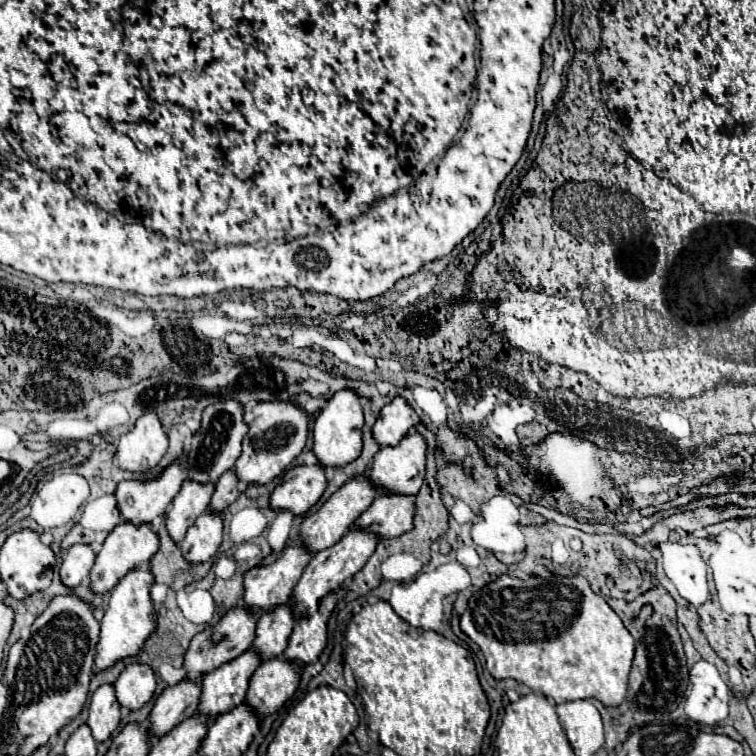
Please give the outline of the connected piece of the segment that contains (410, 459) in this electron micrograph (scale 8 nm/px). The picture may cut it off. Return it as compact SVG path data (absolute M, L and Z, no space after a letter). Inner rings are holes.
M414 432L412 436L406 436L398 446L394 448L380 448L378 454L372 458L368 480L384 494L406 494L414 496L418 494L426 474L426 440Z

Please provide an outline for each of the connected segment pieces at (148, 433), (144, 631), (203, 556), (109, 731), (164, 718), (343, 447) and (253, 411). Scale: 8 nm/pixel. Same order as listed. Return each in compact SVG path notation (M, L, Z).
M154 412L138 418L132 432L122 434L116 446L116 464L126 472L146 472L166 454L168 438Z
M134 570L126 574L110 592L110 604L104 612L104 618L100 620L100 638L96 646L96 658L94 658L94 670L108 670L114 664L118 664L124 658L138 656L146 638L154 634L156 630L156 612L150 600L150 586L152 586L152 574L150 570L140 572Z
M202 514L186 532L180 550L186 562L200 564L208 562L222 542L222 520L218 514Z
M100 686L90 702L88 726L96 742L106 742L120 724L120 704L114 696L114 686Z
M182 680L172 688L166 688L148 718L148 734L150 738L160 738L162 734L168 734L178 722L184 722L186 718L196 714L200 702L200 682Z
M352 390L336 392L334 398L328 400L328 404L322 408L322 412L314 420L314 430L312 430L314 446L312 446L312 450L316 454L318 466L340 468L340 466L356 460L362 450L362 426L364 426L364 414L362 414L358 394L354 394Z
M260 402L244 414L248 434L242 442L242 456L234 464L234 474L246 484L268 484L282 476L290 462L304 450L308 436L308 416L292 402Z

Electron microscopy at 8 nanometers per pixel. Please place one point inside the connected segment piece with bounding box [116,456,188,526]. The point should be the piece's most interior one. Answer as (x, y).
(139, 503)

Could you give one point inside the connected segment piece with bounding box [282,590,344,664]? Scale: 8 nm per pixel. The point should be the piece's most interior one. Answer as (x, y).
(308, 638)

